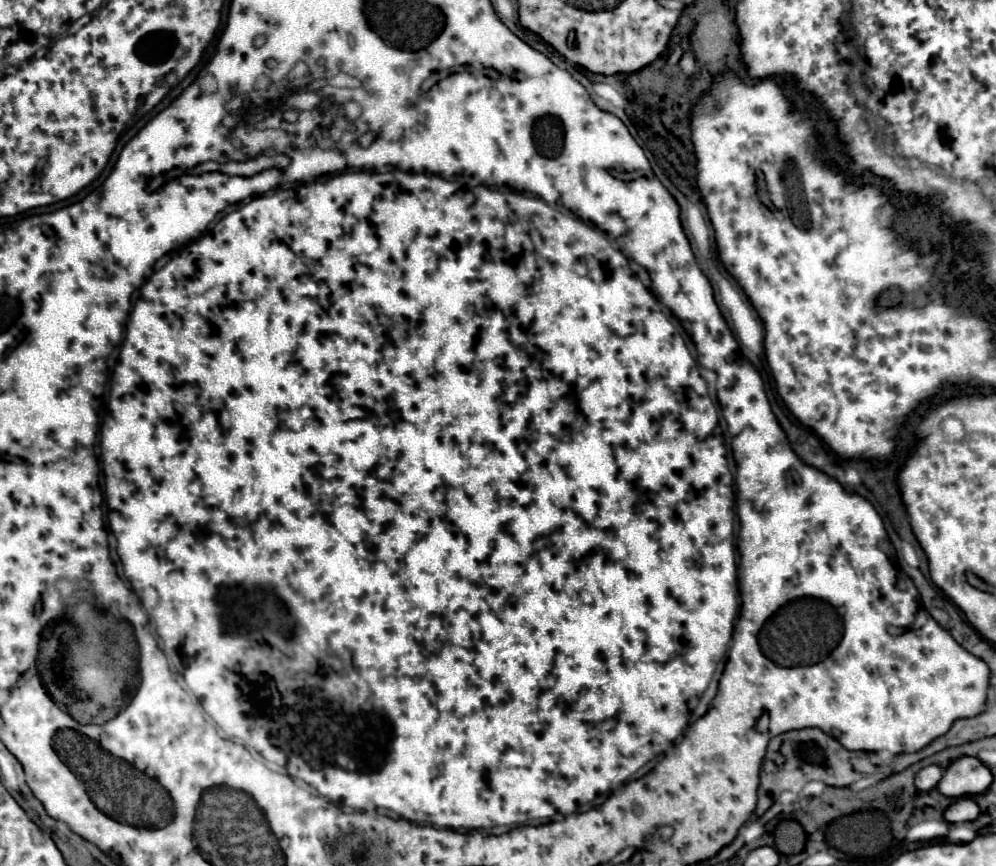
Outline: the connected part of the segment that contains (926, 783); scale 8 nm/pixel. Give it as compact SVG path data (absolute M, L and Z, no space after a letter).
M928 765L928 767L924 767L924 769L920 769L916 773L916 781L914 783L916 783L916 787L920 791L930 791L930 789L934 789L938 785L942 775L944 775L944 769L940 769L936 765Z

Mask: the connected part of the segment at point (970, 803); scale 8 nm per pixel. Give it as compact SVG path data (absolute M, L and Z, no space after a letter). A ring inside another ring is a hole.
M960 797L944 811L944 817L950 823L960 823L960 821L974 821L978 817L978 813L980 813L980 807L974 799Z

